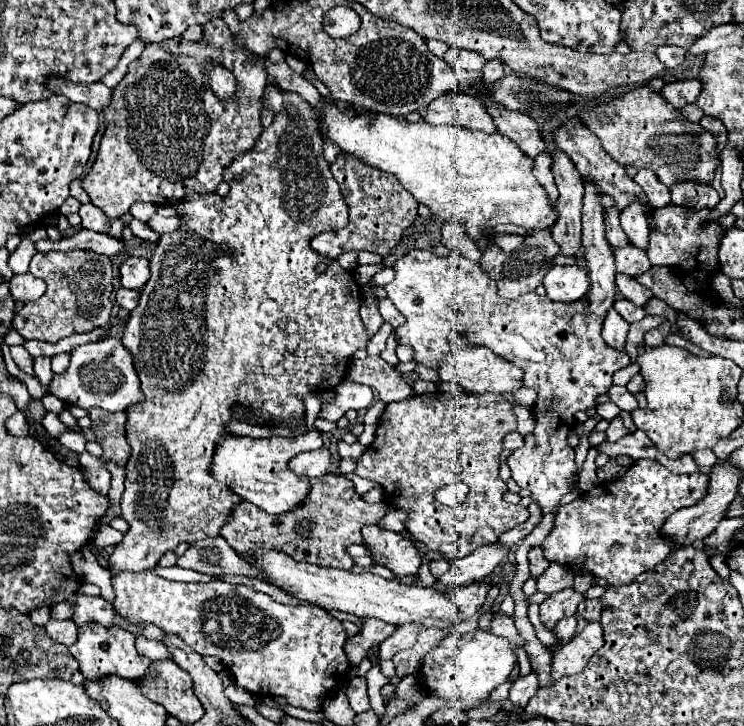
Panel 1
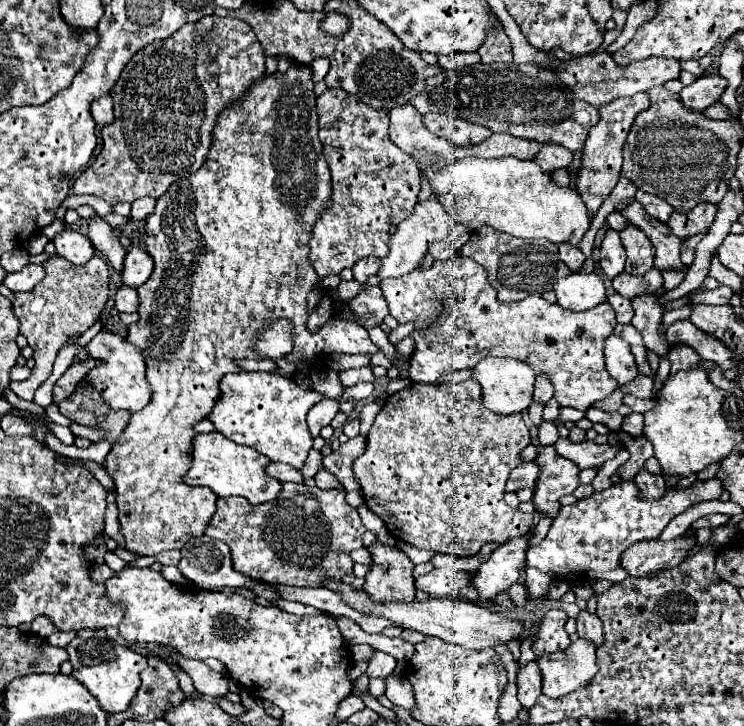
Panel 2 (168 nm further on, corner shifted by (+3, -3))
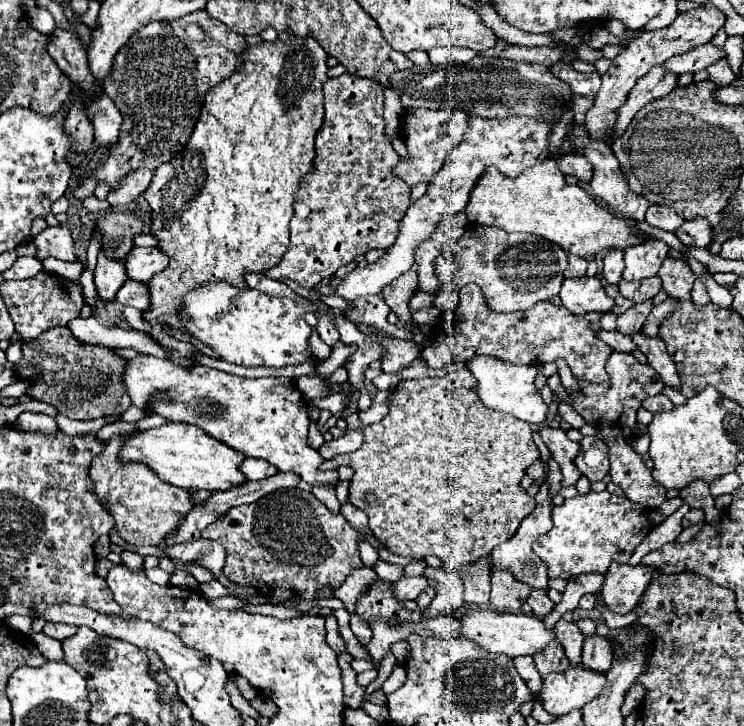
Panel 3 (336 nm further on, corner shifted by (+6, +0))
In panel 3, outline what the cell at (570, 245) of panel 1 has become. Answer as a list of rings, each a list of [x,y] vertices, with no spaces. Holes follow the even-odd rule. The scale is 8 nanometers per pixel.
[[[569,254],[569,270],[565,270],[565,278],[581,278],[585,276],[587,270],[587,260]]]

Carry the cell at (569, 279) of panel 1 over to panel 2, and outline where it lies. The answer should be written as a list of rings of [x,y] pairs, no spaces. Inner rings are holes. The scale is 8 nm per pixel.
[[[570,273],[554,285],[558,305],[572,311],[586,311],[606,301],[606,287],[596,273]]]

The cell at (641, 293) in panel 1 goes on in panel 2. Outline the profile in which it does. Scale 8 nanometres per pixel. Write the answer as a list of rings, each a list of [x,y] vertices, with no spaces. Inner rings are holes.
[[[658,293],[634,297],[632,299],[632,307],[634,307],[632,325],[640,331],[646,349],[650,349],[650,351],[654,351],[658,355],[666,355],[670,345],[668,345],[666,337],[658,333],[660,317],[664,313],[662,305],[658,303]]]

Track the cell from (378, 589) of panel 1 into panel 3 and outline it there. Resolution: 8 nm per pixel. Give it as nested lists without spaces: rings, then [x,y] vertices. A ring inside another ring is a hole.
[[[471,608],[463,618],[461,618],[461,630],[467,640],[477,642],[489,652],[497,654],[507,654],[511,658],[517,656],[527,656],[527,654],[539,654],[543,652],[553,640],[557,640],[553,628],[545,628],[545,622],[535,616],[527,614],[505,614],[505,612],[493,612],[493,610],[483,610],[483,608]]]

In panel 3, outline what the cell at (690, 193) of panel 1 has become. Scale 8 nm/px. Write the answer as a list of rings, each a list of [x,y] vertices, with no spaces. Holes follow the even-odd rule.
[[[695,218],[695,220],[685,222],[681,226],[681,230],[677,230],[675,234],[689,248],[707,248],[711,244],[709,222],[703,218]]]

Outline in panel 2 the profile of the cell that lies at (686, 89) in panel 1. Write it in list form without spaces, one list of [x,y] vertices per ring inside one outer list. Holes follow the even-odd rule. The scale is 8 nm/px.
[[[704,75],[680,91],[680,103],[686,109],[704,111],[706,107],[710,107],[720,99],[724,89],[726,81],[720,75]]]

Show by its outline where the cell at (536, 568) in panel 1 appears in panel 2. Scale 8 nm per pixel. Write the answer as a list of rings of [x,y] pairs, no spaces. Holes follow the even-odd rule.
[[[534,567],[526,569],[526,587],[528,587],[528,593],[530,593],[532,599],[540,599],[548,591],[550,581],[552,579],[546,573],[540,573]]]

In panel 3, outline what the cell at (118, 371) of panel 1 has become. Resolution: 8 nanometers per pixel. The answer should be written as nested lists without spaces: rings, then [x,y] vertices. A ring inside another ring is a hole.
[[[137,356],[127,362],[125,386],[137,408],[153,410],[169,422],[195,424],[205,434],[241,452],[243,456],[263,458],[279,472],[295,472],[311,486],[335,486],[339,482],[337,472],[321,472],[324,459],[315,448],[309,448],[307,439],[311,420],[307,404],[295,382],[289,378],[249,380],[199,364],[185,368],[173,364],[171,360]],[[161,392],[167,394],[167,398],[151,402],[151,398]]]

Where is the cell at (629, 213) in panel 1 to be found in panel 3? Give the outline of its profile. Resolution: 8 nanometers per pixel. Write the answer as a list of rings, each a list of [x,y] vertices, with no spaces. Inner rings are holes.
[[[649,238],[649,242],[643,242],[641,246],[631,246],[631,250],[625,250],[625,280],[643,280],[657,274],[661,268],[665,256],[669,252],[669,246],[663,240]]]

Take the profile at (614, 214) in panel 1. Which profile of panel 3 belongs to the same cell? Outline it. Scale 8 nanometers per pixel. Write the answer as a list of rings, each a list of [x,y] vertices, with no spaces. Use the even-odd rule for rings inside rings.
[[[609,250],[607,256],[603,258],[603,278],[609,284],[617,284],[623,274],[623,252]]]

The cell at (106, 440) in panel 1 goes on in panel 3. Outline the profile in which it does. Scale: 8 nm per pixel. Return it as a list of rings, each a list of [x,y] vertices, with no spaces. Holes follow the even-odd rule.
[[[57,326],[45,330],[35,340],[23,342],[21,350],[23,356],[19,362],[15,362],[15,374],[21,380],[35,380],[27,388],[27,396],[33,400],[53,404],[59,412],[75,420],[123,414],[131,406],[127,388],[123,384],[127,360],[115,354],[113,348],[81,344],[67,326]],[[65,392],[73,392],[73,396],[65,396]],[[93,392],[99,392],[99,396],[91,396]]]

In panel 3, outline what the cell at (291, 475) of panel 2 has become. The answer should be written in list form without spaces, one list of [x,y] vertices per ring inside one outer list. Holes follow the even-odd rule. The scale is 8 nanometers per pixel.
[[[245,458],[239,464],[239,470],[243,472],[243,476],[247,480],[263,480],[263,478],[269,478],[275,474],[273,466],[269,466],[269,462],[265,462],[261,458]]]

